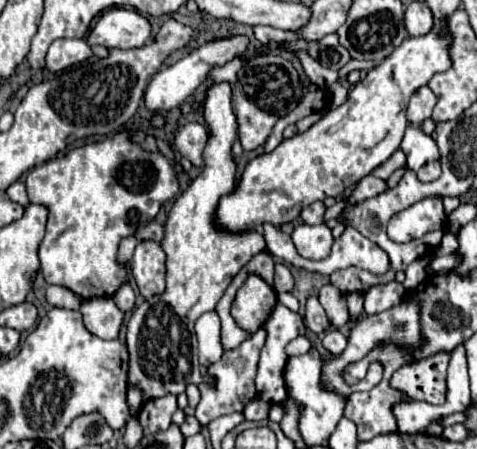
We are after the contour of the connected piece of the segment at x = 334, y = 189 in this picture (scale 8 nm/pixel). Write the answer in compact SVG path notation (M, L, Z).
M442 19L432 27L430 33L422 37L404 39L402 45L398 45L378 67L368 71L368 75L350 89L346 103L324 113L324 117L320 117L308 131L284 139L272 153L264 153L252 159L246 165L236 191L220 199L216 211L216 223L230 231L254 229L256 225L262 223L272 223L280 227L282 223L298 217L304 205L310 205L318 199L324 201L326 197L340 197L346 189L350 189L362 177L370 175L378 165L382 165L400 147L400 141L408 127L406 105L412 93L422 85L426 85L434 73L442 73L452 65L450 59L452 35L448 33L446 27L448 27L446 19Z

